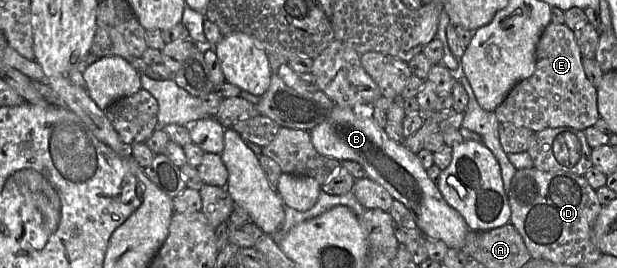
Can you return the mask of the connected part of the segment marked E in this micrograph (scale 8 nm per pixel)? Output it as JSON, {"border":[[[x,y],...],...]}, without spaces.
{"border":[[[550,23],[537,44],[533,75],[518,82],[493,111],[500,124],[510,122],[535,133],[548,128],[585,130],[593,127],[600,119],[597,88],[586,77],[583,59],[573,30],[565,24]]]}

